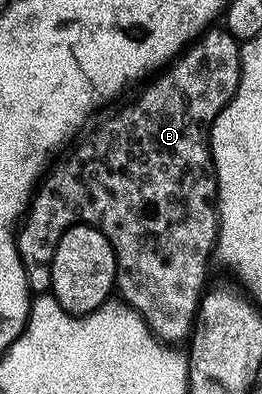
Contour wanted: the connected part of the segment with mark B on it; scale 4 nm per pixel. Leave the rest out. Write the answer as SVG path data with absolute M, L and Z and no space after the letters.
M211 27L203 32L194 43L186 45L174 57L169 66L161 69L149 82L143 83L140 88L142 93L139 96L132 97L127 104L119 103L117 105L119 108L115 112L103 111L101 113L103 116L100 117L101 115L99 115L69 145L68 150L63 151L55 159L52 167L42 177L30 201L29 209L16 232L18 237L18 253L26 271L26 281L30 283L31 293L42 294L51 287L50 267L53 265L53 255L56 254L57 243L60 242L64 232L74 224L90 224L107 236L108 242L111 243L115 250L115 258L118 263L117 295L122 295L119 297L145 320L146 325L150 327L151 332L159 340L163 342L178 342L174 340L183 339L182 341L185 341L191 335L198 314L198 305L202 303L204 289L207 287L206 271L210 268L210 260L212 264L212 257L215 255L218 243L218 179L214 169L214 159L210 153L210 128L214 124L214 119L224 110L226 103L236 94L241 77L242 58L239 41L235 40L229 32L221 27Z

